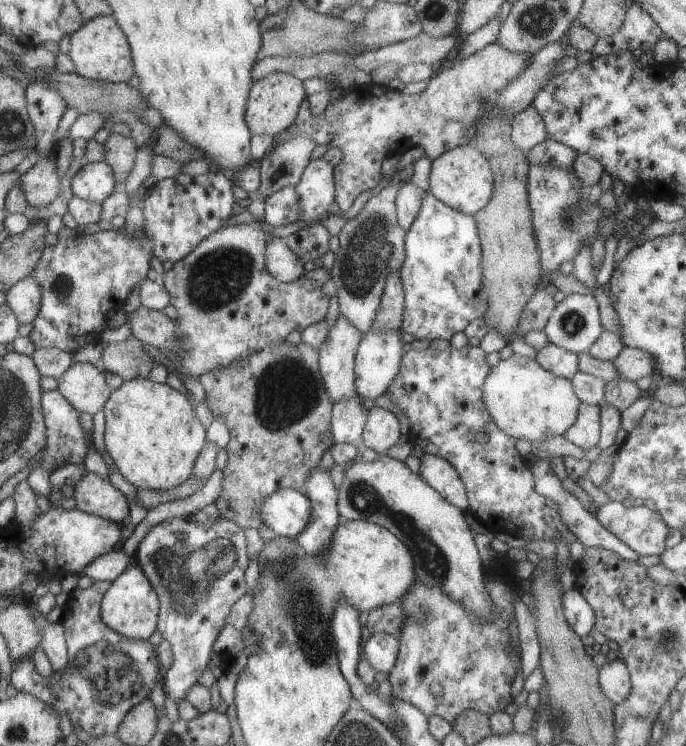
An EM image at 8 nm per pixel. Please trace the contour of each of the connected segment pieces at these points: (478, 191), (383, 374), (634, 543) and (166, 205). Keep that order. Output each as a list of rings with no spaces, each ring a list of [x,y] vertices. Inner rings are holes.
[[[473,144],[462,145],[445,151],[438,158],[432,159],[429,174],[429,191],[454,210],[467,215],[475,215],[492,198],[494,173],[487,159]]]
[[[370,330],[365,333],[360,346],[356,349],[355,383],[357,394],[362,398],[376,398],[385,394],[390,383],[396,378],[402,366],[402,338],[399,330]]]
[[[610,501],[599,507],[596,518],[639,555],[660,556],[667,549],[670,526],[646,505],[626,508],[621,502]]]
[[[212,170],[212,186],[204,188],[200,184],[194,182],[194,176],[187,174],[178,174],[174,178],[165,178],[159,180],[152,190],[152,194],[142,203],[144,224],[146,224],[146,232],[150,236],[150,240],[154,242],[154,256],[161,260],[177,260],[188,256],[192,250],[200,244],[207,236],[210,236],[216,230],[220,230],[228,225],[232,220],[232,210],[234,210],[234,202],[239,202],[234,198],[232,193],[232,185],[234,181],[231,176],[225,172]]]

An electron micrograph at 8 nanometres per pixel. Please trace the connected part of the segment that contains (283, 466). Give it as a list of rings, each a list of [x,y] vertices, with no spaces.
[[[288,338],[199,376],[213,418],[223,419],[230,432],[230,441],[225,447],[229,458],[223,470],[224,484],[214,504],[221,518],[232,520],[243,529],[259,529],[263,525],[260,504],[270,494],[284,488],[305,493],[304,484],[310,472],[319,468],[324,452],[335,444],[330,432],[334,402],[322,382],[318,349],[303,342],[296,345]]]

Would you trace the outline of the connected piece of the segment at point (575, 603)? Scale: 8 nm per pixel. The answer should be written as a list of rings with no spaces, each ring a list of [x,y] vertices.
[[[576,588],[562,593],[564,614],[568,624],[579,637],[594,632],[596,614],[583,594]]]

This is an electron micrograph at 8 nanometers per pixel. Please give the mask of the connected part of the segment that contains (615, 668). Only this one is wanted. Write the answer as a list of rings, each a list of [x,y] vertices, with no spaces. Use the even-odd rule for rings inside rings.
[[[622,660],[605,663],[599,672],[602,692],[614,704],[625,701],[631,691],[631,678],[628,666]]]

